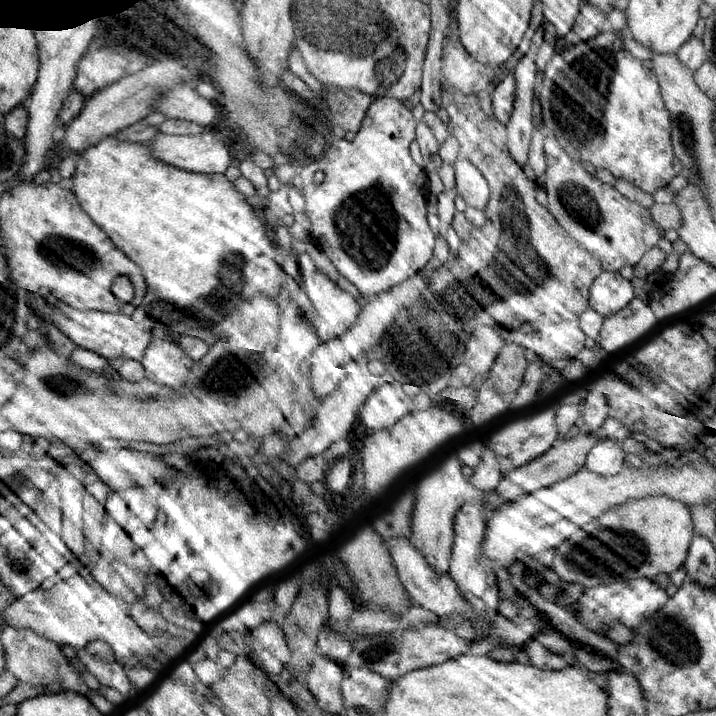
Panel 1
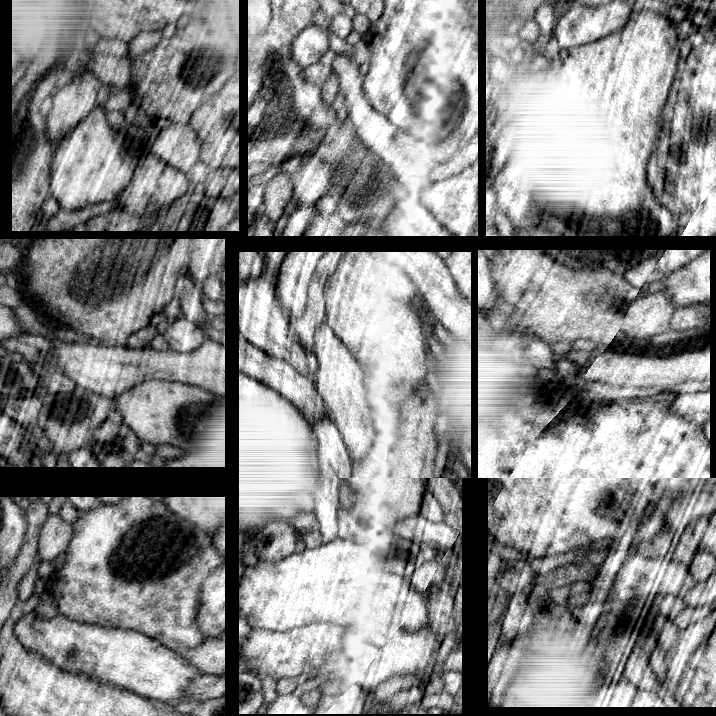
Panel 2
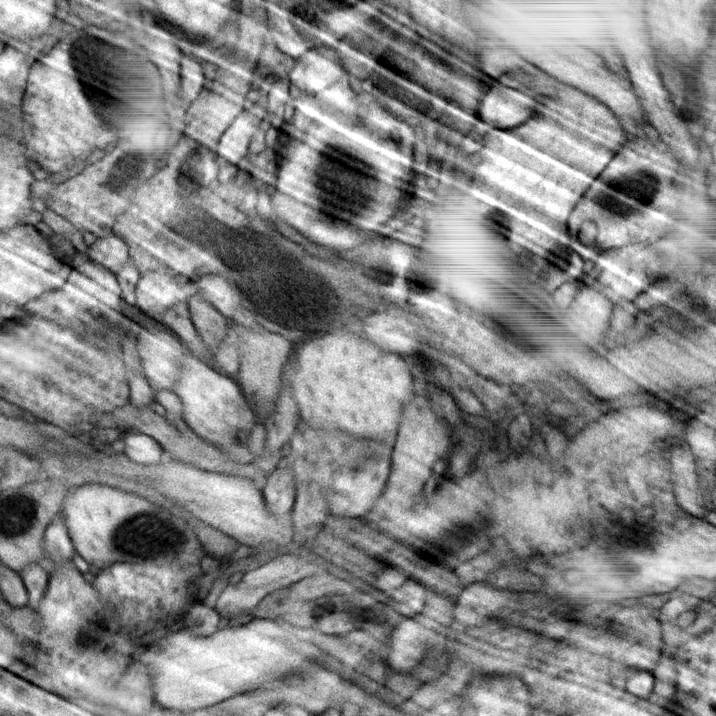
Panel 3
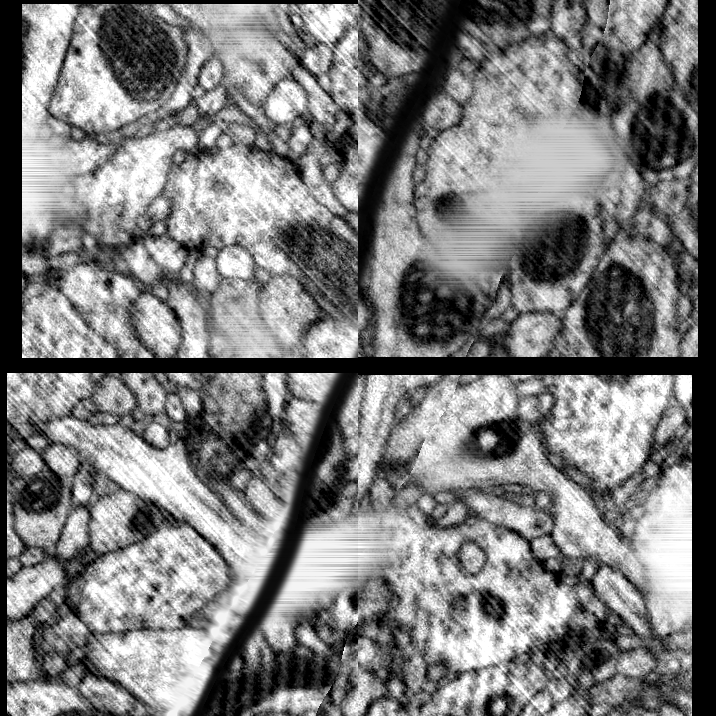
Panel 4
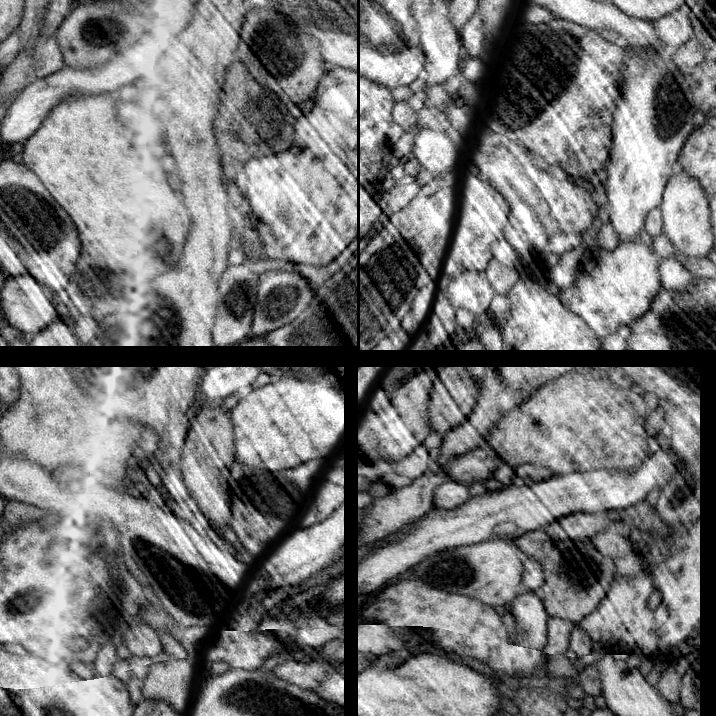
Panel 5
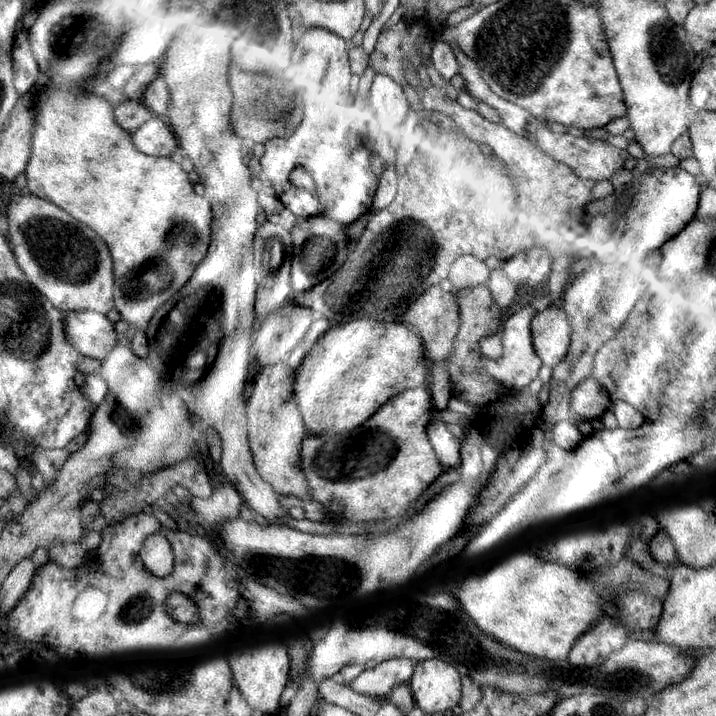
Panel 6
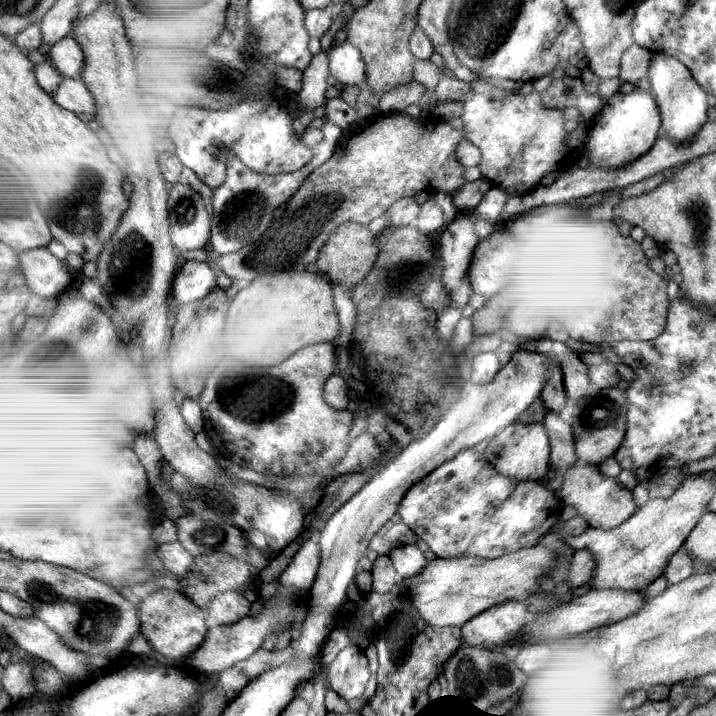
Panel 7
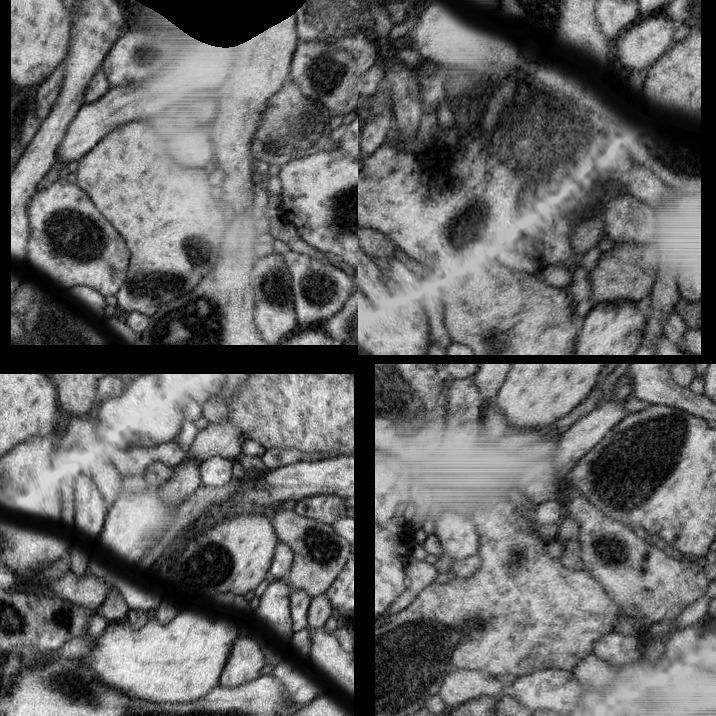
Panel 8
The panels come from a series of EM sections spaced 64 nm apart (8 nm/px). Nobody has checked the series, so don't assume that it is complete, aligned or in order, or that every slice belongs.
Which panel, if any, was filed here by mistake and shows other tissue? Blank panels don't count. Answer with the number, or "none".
none

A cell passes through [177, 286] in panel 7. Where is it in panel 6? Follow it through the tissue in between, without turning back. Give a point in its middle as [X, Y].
[280, 334]

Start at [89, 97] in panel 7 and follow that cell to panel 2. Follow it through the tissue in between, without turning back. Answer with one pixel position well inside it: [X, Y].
[580, 24]

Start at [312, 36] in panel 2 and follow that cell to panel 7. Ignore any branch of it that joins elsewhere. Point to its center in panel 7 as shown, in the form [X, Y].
[346, 63]

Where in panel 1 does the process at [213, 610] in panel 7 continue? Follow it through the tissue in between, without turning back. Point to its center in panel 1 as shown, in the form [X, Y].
[325, 681]

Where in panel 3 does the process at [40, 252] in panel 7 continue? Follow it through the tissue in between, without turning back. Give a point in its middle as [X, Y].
[622, 273]

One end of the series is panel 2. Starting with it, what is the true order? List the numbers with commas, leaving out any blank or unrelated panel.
2, 1, 3, 8, 5, 6, 4, 7

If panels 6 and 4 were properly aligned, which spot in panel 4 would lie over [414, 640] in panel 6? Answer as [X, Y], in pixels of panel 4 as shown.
[263, 703]

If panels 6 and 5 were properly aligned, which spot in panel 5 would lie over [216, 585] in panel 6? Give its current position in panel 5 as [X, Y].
[103, 568]

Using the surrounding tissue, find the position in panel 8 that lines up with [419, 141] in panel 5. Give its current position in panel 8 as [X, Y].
[436, 518]

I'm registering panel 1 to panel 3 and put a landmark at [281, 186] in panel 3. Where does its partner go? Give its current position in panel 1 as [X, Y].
[423, 229]

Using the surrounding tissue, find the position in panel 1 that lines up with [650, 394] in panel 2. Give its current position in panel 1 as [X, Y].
[160, 451]

